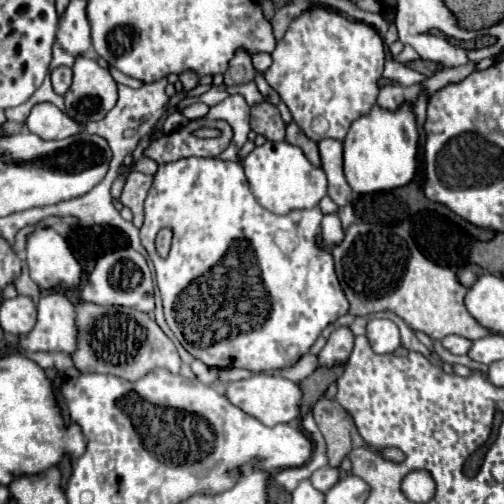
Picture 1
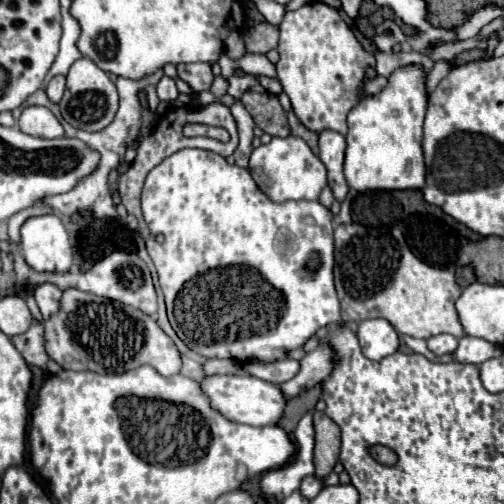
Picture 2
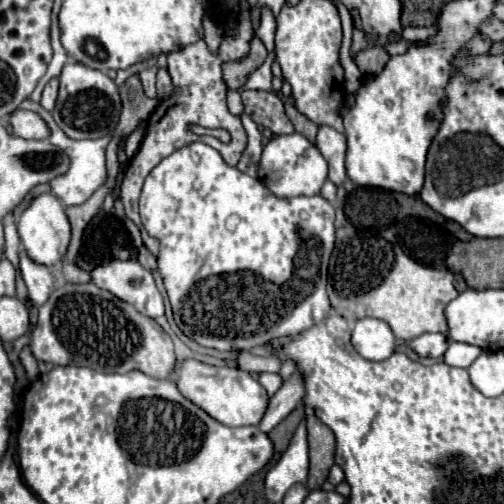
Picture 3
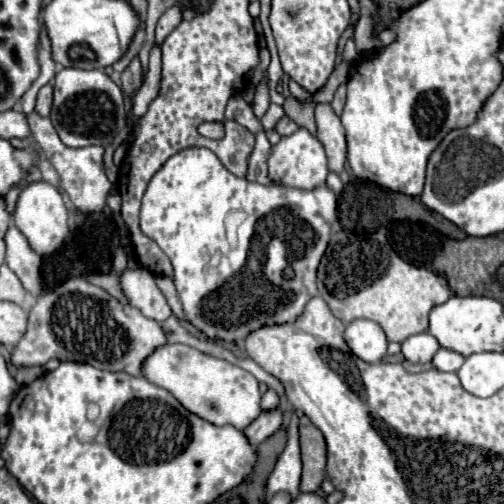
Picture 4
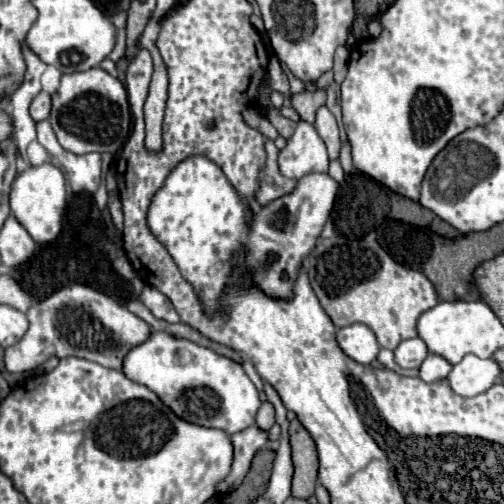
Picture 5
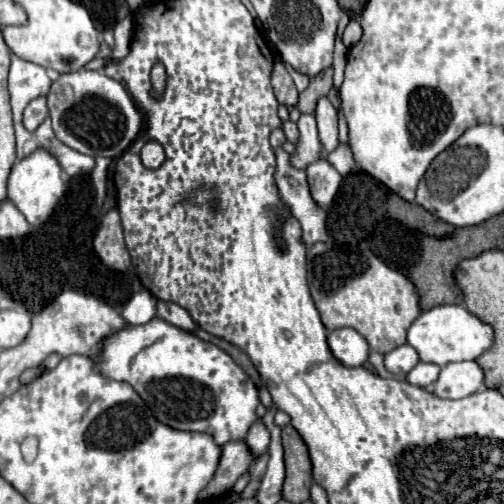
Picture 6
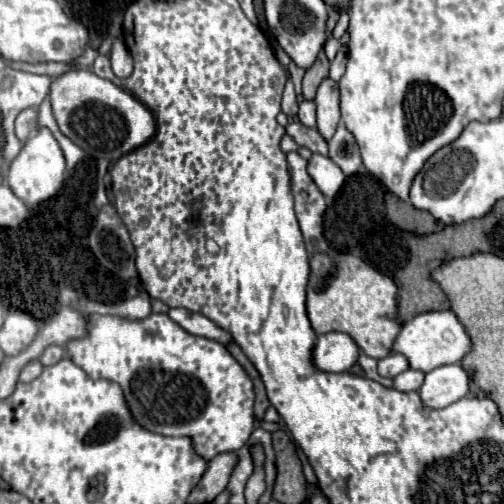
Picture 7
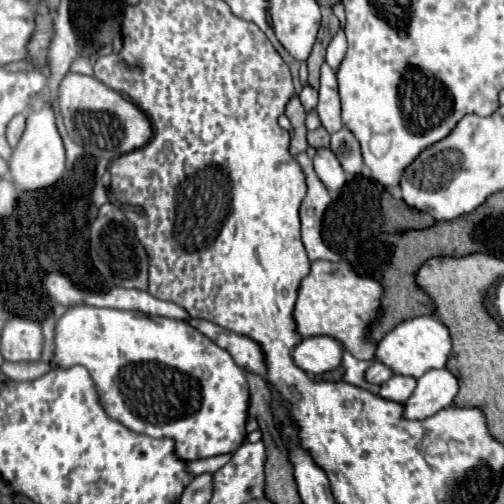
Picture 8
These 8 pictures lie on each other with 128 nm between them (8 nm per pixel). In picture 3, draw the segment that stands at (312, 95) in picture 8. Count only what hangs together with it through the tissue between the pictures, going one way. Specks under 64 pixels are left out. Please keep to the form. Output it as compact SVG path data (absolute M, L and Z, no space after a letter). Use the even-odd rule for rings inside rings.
M294 132L288 136L274 136L262 150L258 164L258 180L278 198L314 196L320 192L328 176L328 164L320 150L302 134Z

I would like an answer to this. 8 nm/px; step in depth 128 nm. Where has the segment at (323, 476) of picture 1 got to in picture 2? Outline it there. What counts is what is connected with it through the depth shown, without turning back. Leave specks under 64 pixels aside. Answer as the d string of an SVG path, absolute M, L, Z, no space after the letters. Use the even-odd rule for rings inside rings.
M312 474L312 476L306 476L306 478L304 478L304 482L302 482L302 486L300 486L300 492L302 492L306 498L312 500L322 488L324 488L324 480L320 480L318 476Z

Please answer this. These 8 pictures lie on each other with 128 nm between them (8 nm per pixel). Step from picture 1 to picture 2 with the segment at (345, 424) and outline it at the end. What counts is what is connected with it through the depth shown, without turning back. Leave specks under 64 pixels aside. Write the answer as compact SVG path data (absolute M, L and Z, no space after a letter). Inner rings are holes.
M314 410L314 428L316 428L316 448L314 448L314 466L316 476L324 478L332 472L340 456L340 428L326 416L326 412ZM380 444L372 446L372 448L370 448L370 454L372 454L372 458L374 458L374 460L378 460L378 462L382 462L382 464L386 464L386 466L396 464L396 460L398 460L396 452L392 452L390 448L380 446Z

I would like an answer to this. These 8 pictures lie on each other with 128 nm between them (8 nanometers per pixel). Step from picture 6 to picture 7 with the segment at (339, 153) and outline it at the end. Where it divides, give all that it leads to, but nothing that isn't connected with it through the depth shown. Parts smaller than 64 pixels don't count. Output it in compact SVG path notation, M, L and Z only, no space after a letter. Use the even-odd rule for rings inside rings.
M340 122L334 138L328 142L328 146L330 146L330 158L340 166L340 170L346 176L352 176L358 172L358 168L362 166L360 150L358 150L354 136L346 130L346 126L342 122Z

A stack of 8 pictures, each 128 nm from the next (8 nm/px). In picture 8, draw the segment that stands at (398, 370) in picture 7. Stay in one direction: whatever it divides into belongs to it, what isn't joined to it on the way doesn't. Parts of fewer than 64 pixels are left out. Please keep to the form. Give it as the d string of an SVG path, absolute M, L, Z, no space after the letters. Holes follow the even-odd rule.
M378 360L366 370L366 380L370 384L382 384L382 382L386 382L392 376L394 376L394 372L386 364L380 364Z

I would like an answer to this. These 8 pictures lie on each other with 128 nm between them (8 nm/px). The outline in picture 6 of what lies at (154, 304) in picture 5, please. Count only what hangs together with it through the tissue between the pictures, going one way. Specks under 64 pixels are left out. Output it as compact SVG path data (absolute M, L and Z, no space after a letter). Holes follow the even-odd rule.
M158 300L156 302L156 316L158 318L162 318L164 322L168 322L168 324L172 324L172 326L178 326L178 328L182 328L182 330L194 330L194 328L198 328L196 324L194 324L194 320L190 318L190 314L182 308L182 306L178 306L178 304L174 304L174 302L164 302L164 300Z

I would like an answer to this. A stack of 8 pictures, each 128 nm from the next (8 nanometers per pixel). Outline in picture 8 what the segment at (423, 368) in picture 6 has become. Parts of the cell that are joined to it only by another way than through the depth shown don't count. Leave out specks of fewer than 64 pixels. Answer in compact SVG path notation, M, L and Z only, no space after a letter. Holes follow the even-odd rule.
M396 374L388 382L382 384L380 396L386 400L394 400L394 402L406 402L408 396L414 392L414 388L416 388L416 378Z

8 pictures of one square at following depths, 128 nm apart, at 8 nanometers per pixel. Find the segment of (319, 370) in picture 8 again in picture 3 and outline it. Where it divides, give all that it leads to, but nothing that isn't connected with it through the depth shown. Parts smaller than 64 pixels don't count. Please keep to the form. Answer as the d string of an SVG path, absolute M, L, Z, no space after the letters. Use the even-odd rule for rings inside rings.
M362 318L352 330L352 344L366 360L380 362L394 354L396 338L384 320Z

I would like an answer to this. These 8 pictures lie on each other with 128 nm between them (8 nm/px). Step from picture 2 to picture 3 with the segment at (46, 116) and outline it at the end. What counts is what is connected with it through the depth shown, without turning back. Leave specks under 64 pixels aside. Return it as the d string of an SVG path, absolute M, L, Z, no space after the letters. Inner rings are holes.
M14 110L14 114L10 116L8 122L12 124L14 134L18 134L22 138L42 140L42 138L48 138L50 136L48 124L36 112L30 112L30 110Z

